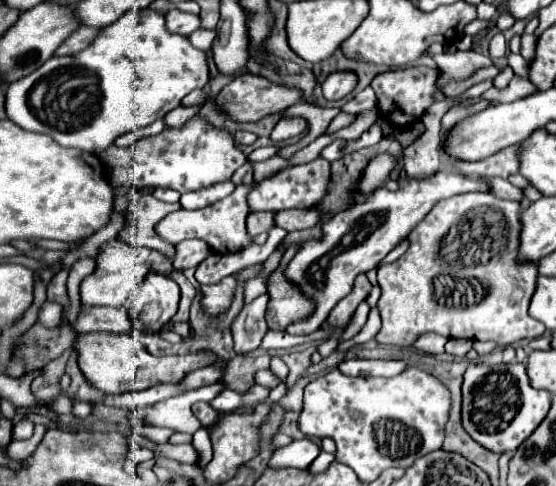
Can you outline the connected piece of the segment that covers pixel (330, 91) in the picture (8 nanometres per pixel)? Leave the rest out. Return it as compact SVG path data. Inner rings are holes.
M334 71L322 83L322 89L324 89L324 97L328 101L338 101L338 99L346 97L348 93L352 93L356 85L358 85L358 77L354 71Z

